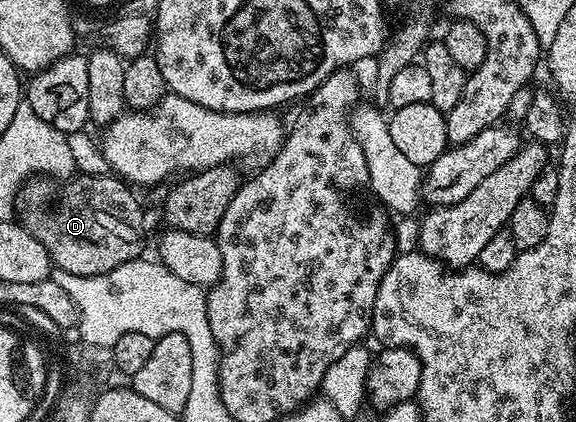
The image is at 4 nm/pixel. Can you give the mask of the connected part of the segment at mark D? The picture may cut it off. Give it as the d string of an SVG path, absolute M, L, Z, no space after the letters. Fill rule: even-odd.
M109 173L80 174L61 185L49 176L29 179L18 192L16 218L48 248L50 261L57 269L78 276L96 276L112 272L112 268L120 268L120 264L135 261L141 255L138 225L142 210L135 191L123 179Z

